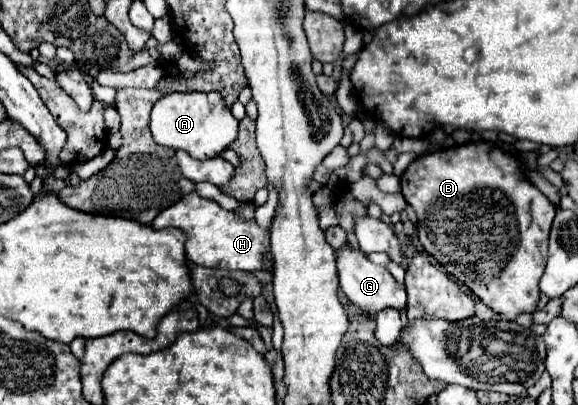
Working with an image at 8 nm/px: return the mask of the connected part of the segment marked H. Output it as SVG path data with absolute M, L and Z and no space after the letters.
M198 192L186 194L182 200L160 212L154 222L154 228L180 228L186 232L186 256L190 262L198 266L208 266L208 268L228 268L228 270L250 270L250 272L260 272L266 270L264 258L268 256L272 262L270 254L270 226L262 228L258 226L256 220L244 220L236 212L224 210L218 202L202 198Z

